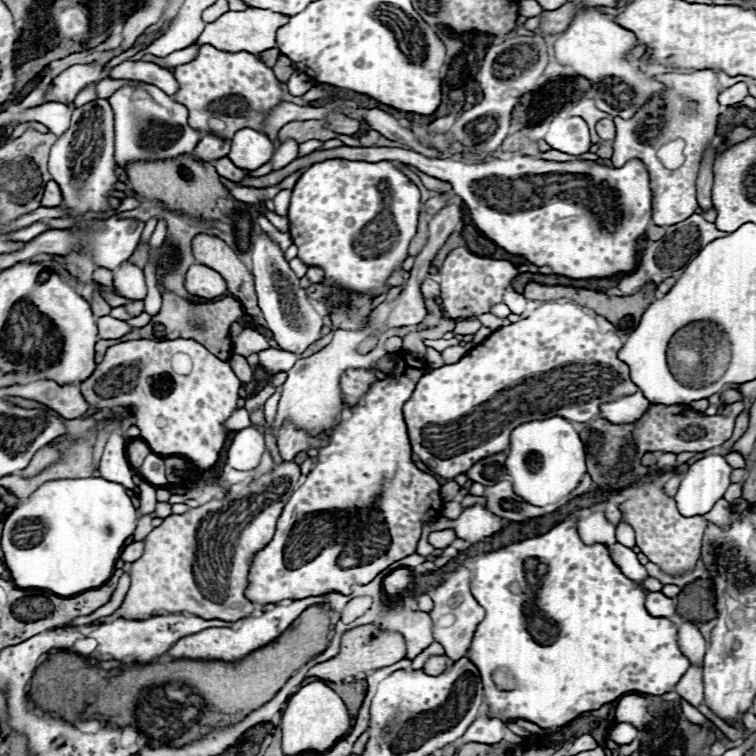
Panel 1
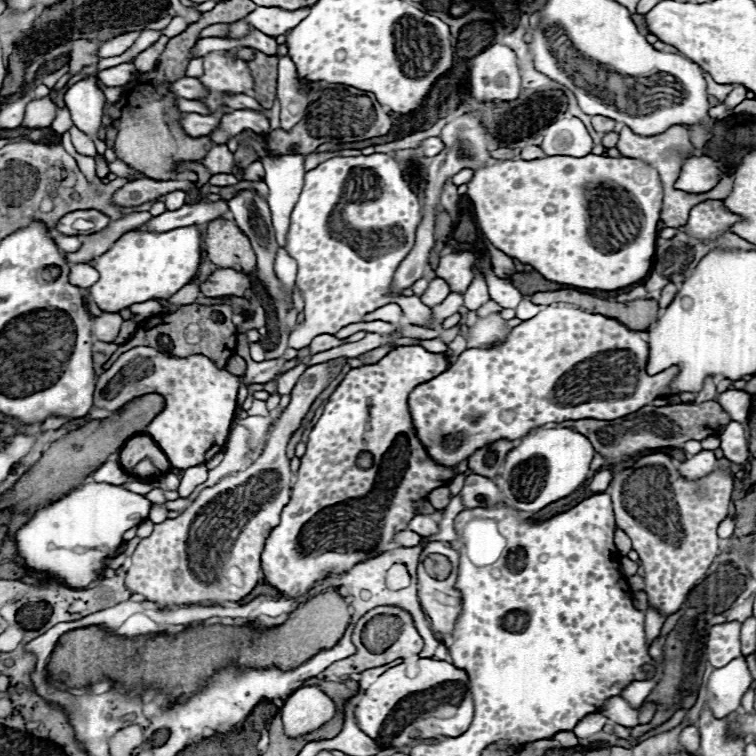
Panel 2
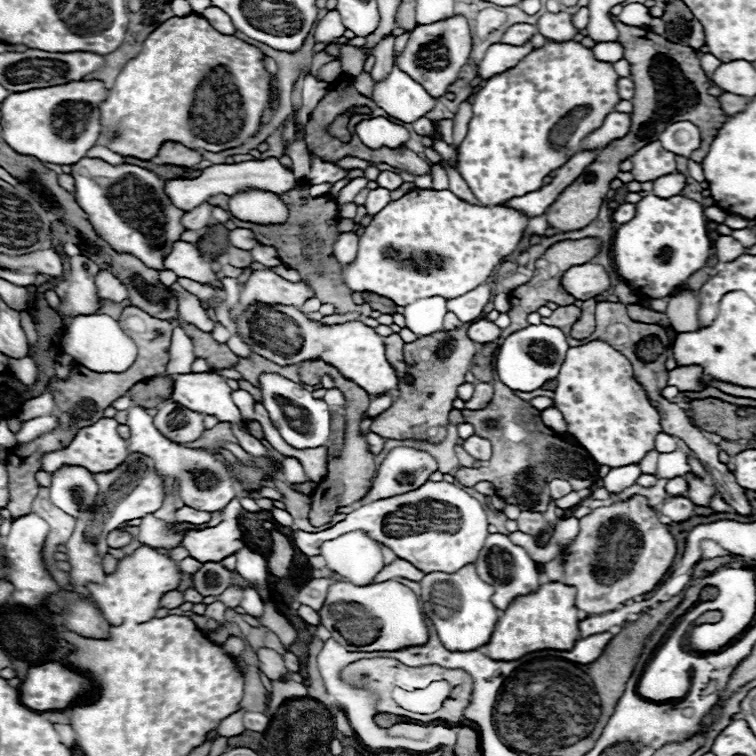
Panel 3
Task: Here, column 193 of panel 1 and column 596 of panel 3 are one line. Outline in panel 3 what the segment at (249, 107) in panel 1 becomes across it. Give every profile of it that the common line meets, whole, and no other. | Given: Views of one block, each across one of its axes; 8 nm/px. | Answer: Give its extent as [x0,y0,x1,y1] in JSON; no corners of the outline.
[458,40,620,206]

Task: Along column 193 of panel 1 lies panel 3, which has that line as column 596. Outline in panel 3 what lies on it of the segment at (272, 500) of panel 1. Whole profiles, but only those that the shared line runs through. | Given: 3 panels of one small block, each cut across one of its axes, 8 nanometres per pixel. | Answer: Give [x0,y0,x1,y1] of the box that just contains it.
[562,496,676,614]

